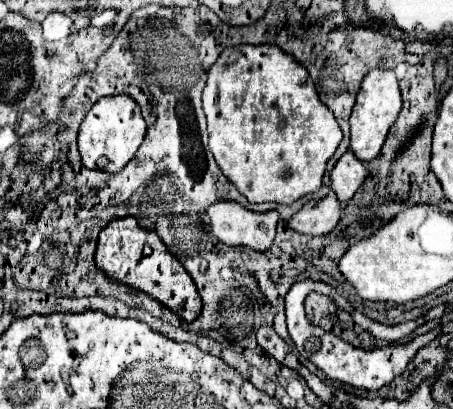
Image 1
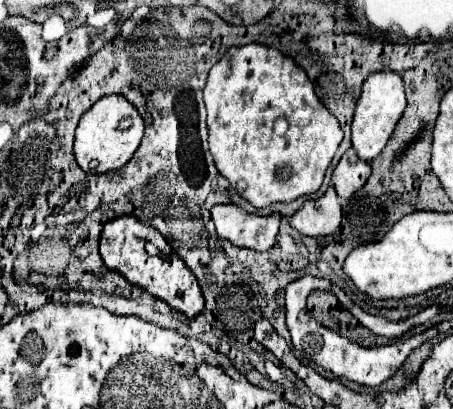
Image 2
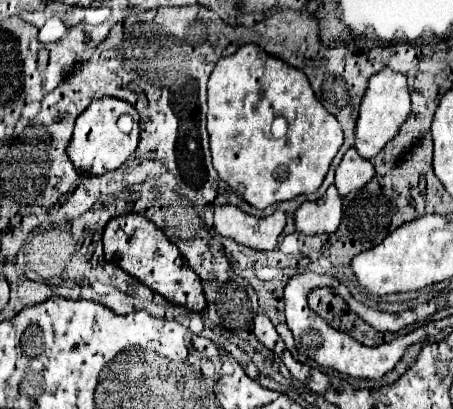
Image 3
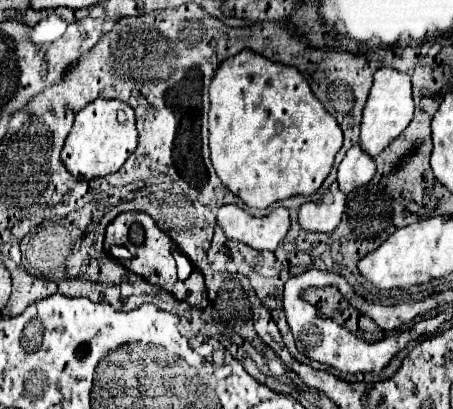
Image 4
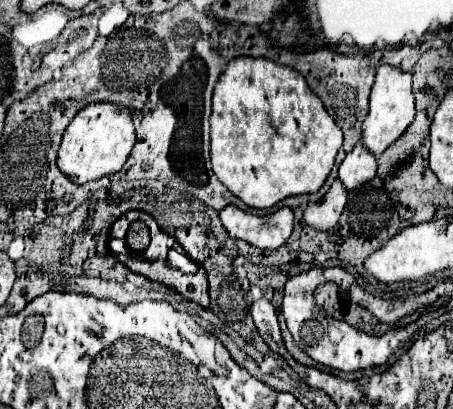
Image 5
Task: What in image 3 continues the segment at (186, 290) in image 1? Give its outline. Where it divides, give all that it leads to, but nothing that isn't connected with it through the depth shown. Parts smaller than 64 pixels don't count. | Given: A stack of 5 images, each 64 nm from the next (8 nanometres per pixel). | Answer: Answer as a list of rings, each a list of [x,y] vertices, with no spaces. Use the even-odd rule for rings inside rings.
[[[122,214],[122,216],[112,218],[104,230],[104,256],[106,256],[106,260],[116,262],[124,272],[132,274],[134,278],[138,278],[140,282],[150,286],[154,292],[168,298],[170,302],[182,304],[190,310],[206,308],[206,298],[202,292],[200,278],[196,276],[196,272],[192,272],[190,266],[176,264],[176,260],[180,256],[178,248],[148,218],[144,218],[140,214]],[[118,252],[122,252],[122,258],[116,260],[114,254],[118,254]]]

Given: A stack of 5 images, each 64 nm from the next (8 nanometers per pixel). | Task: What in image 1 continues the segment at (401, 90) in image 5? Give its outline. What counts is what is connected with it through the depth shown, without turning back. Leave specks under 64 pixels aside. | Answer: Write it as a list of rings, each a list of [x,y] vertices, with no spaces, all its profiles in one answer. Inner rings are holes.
[[[372,70],[372,72],[368,72],[368,76],[362,80],[362,88],[356,96],[356,106],[354,106],[352,116],[350,116],[350,126],[352,126],[350,150],[362,162],[370,162],[380,154],[382,144],[388,136],[388,130],[400,114],[400,108],[402,108],[402,94],[400,94],[400,86],[398,86],[394,72],[392,70]]]

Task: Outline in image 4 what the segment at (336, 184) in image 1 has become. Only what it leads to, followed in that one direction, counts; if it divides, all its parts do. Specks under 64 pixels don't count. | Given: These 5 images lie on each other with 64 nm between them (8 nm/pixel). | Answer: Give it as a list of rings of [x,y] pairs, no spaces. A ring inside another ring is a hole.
[[[352,146],[338,166],[338,186],[344,194],[358,186],[368,184],[376,174],[376,164],[372,156],[362,152],[360,146]]]

